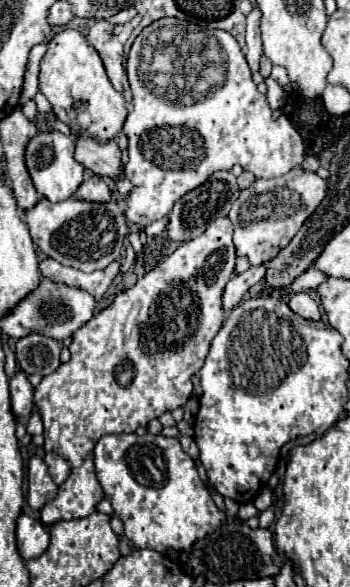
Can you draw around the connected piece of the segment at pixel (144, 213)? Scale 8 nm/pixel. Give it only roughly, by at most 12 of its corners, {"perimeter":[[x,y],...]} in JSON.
{"perimeter":[[231,33],[137,35],[125,219],[215,171],[271,179],[301,135]]}

